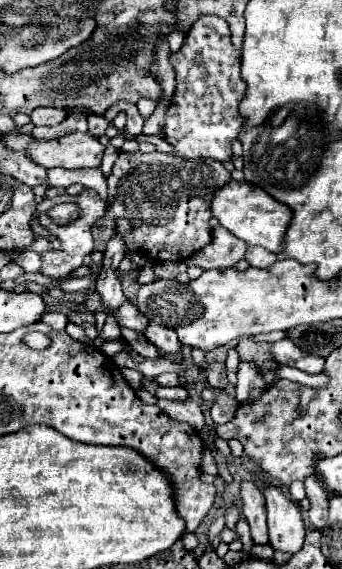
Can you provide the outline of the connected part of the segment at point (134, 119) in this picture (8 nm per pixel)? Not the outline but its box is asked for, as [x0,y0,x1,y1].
[104,102,144,136]

